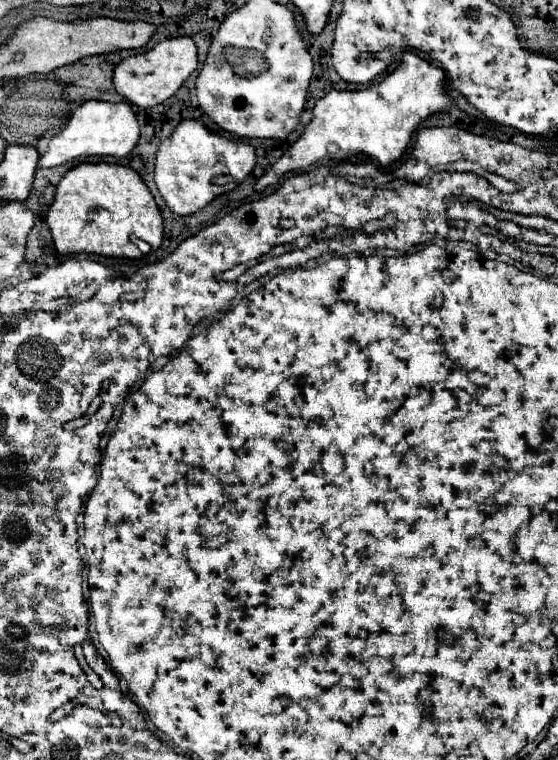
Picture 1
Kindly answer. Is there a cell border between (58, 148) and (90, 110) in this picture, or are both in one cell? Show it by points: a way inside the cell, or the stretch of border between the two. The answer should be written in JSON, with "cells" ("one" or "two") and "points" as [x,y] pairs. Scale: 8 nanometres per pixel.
{"cells":"one","points":[[76,145]]}

